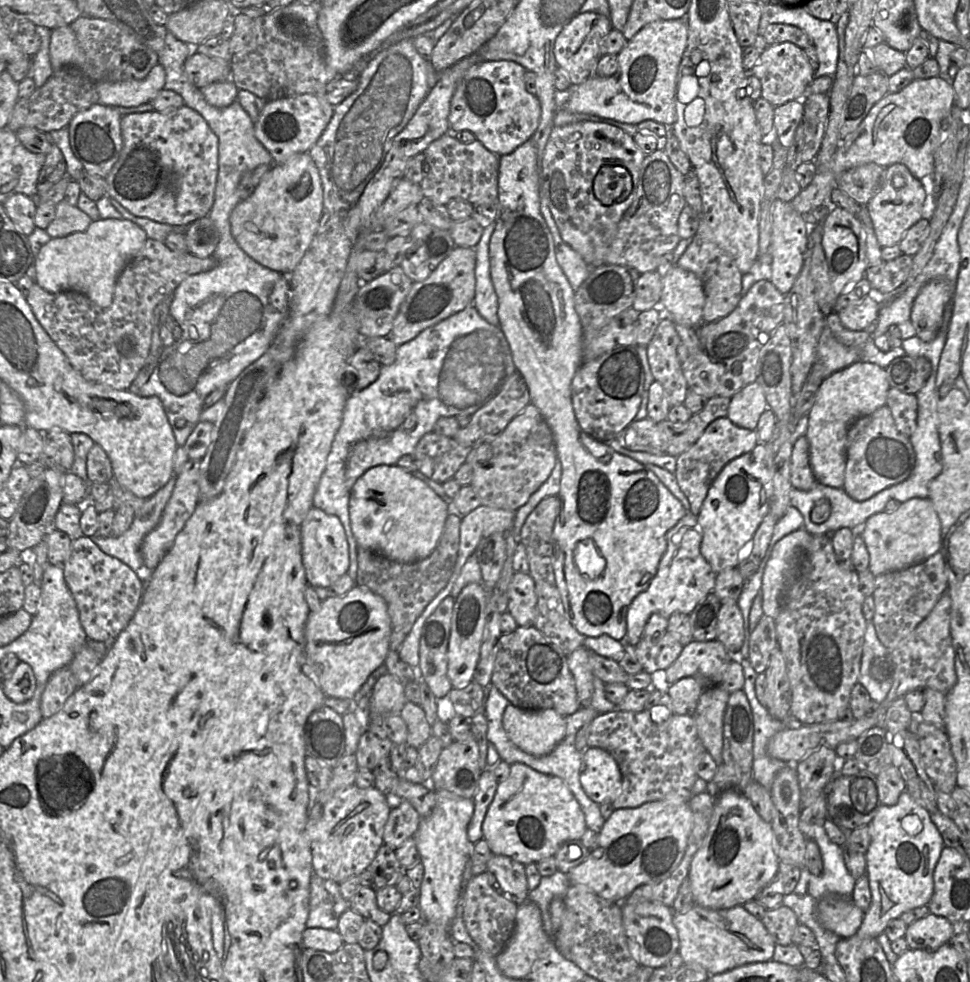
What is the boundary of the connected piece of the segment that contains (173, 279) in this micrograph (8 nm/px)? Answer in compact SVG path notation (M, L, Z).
M147 238L143 248L120 273L109 308L100 308L79 292L49 293L35 281L25 299L39 324L84 379L109 386L114 390L128 390L150 351L151 323L155 307L169 295L173 295L179 284L188 276L208 271L215 265L216 260L212 256L199 258L187 251L172 251L164 243Z

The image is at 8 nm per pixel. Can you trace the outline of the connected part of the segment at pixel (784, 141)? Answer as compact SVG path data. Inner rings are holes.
M792 100L774 108L774 133L778 143L788 148L797 127L802 122L804 105L802 100Z

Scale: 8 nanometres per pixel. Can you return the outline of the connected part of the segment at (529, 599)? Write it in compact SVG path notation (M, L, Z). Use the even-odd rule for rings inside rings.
M515 572L508 589L507 611L519 627L533 626L537 596L535 583L529 573Z

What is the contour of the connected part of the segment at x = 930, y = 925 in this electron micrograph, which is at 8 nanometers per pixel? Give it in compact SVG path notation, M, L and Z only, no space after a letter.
M929 912L907 926L904 938L910 949L935 952L942 945L950 943L952 935L953 924L946 918Z

